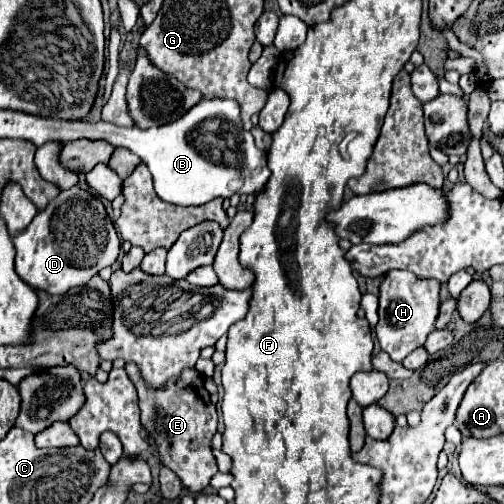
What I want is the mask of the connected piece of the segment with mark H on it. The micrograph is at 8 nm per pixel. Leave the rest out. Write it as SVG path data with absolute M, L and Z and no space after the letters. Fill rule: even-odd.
M393 269L383 275L379 285L379 323L375 327L381 349L393 359L403 361L413 349L421 347L431 331L435 331L435 319L439 315L439 291L437 279L421 279L413 273Z

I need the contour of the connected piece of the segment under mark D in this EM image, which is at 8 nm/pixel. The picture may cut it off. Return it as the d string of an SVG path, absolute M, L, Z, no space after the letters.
M79 187L61 191L47 209L35 215L25 231L13 237L13 243L17 249L17 275L33 289L45 289L51 295L61 295L73 287L85 285L103 267L115 263L121 245L115 225L107 217L99 197Z

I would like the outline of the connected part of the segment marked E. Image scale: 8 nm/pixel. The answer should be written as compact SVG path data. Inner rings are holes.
M127 363L125 371L139 393L141 423L155 437L155 441L159 441L163 465L173 469L189 491L201 491L207 487L211 477L219 471L211 449L211 439L217 433L217 411L215 405L211 405L207 389L203 387L203 375L197 373L197 369L185 369L177 383L153 391L141 381L135 365Z

